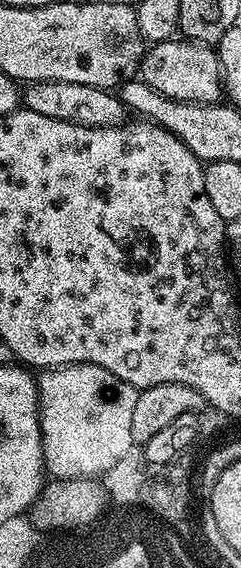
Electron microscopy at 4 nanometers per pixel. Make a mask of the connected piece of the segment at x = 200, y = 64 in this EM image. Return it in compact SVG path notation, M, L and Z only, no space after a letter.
M186 39L154 42L144 52L141 77L161 95L178 101L216 104L223 95L218 54L202 42Z

